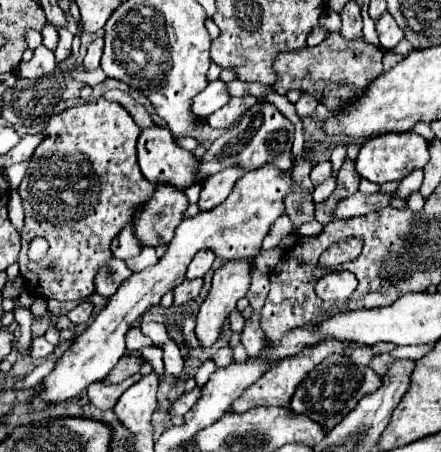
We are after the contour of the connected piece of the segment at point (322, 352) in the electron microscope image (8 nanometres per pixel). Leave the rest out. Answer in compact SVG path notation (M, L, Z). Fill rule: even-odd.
M324 341L322 345L314 345L314 349L306 349L306 353L298 353L296 357L290 357L286 361L280 361L276 365L272 365L272 369L268 373L264 373L254 385L250 385L234 403L232 403L232 411L234 413L244 413L246 409L252 407L260 407L260 405L288 405L290 397L294 395L294 389L298 387L298 381L302 381L302 377L306 377L306 373L310 373L310 369L314 369L314 365L318 365L322 359L326 359L330 353L346 353L348 351L348 343L342 345L338 341Z

